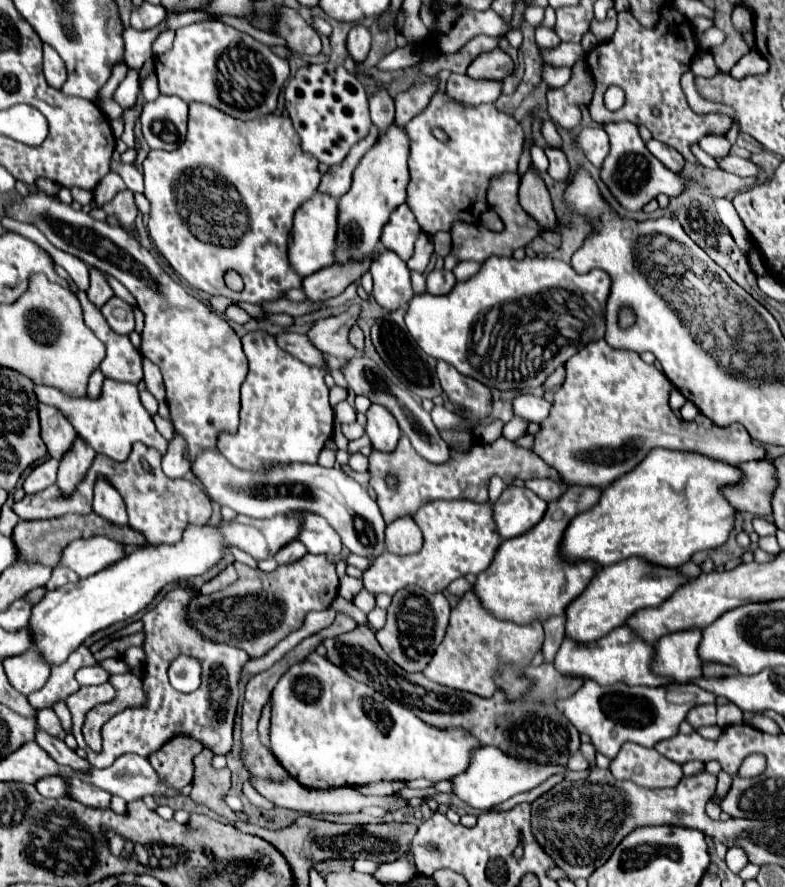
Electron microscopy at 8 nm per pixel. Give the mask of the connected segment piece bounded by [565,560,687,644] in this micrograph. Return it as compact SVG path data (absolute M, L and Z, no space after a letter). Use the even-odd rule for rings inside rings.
M623 560L599 568L589 586L565 610L565 638L579 644L599 640L621 626L639 608L659 606L683 584L683 580L687 578L679 576L673 568L647 568L647 564L639 564L639 560Z

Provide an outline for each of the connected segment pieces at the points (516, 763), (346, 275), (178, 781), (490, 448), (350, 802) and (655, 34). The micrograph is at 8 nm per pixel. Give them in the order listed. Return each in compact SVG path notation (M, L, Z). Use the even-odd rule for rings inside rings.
M479 746L473 750L469 766L461 774L453 776L449 782L453 786L451 792L459 800L463 800L465 804L469 804L473 808L489 810L493 804L499 804L499 802L503 802L519 792L527 792L559 772L563 772L563 768L551 768L551 766L527 764L523 760L511 760L511 756L503 756L503 752L499 752L497 748Z
M367 258L361 264L333 264L327 266L307 278L303 278L303 292L307 296L307 302L327 302L329 298L341 294L351 282L359 280L363 272L369 270L371 258Z
M175 734L169 738L161 750L149 756L153 770L159 774L159 780L171 788L183 788L193 778L193 756L203 750L203 744L187 734Z
M401 436L393 452L381 452L381 450L371 452L369 484L377 494L377 504L387 524L403 516L413 516L421 506L425 506L431 500L467 500L467 492L471 488L477 488L475 498L473 498L475 502L489 502L487 488L493 476L503 478L505 484L511 484L515 478L521 478L521 480L551 478L555 482L561 482L559 472L551 468L547 462L539 460L539 456L531 448L521 448L513 440L507 440L505 436L497 438L493 444L475 442L465 452L459 452L453 446L449 446L449 452L451 452L451 458L445 464L431 464L423 460L415 452L415 448L411 448L411 442L407 440L407 436ZM389 476L395 480L395 486L387 484Z
M251 778L253 786L265 796L269 798L271 802L275 802L277 806L285 806L285 808L293 808L293 810L303 810L303 812L309 812L309 814L321 814L321 812L329 812L329 814L335 814L335 812L361 812L365 806L385 806L385 808L391 808L391 810L397 810L397 808L403 808L407 806L405 800L401 798L377 798L377 796L367 796L367 794L361 794L357 788L329 788L329 790L313 790L313 788L305 788L301 786L297 780L289 778L285 782L273 782L273 780L261 780L261 778Z
M671 4L663 6L663 16L659 24L651 30L643 28L629 12L621 12L619 26L613 38L609 42L599 44L585 56L589 72L597 82L593 100L589 104L591 118L597 124L609 124L621 120L643 124L651 130L655 140L673 146L677 152L681 152L681 156L687 162L699 166L699 160L691 152L691 146L697 144L703 136L725 136L733 126L733 118L727 118L723 114L695 114L687 104L687 98L679 86L679 78L683 70L689 68L691 56L695 56L695 52L697 52L697 44L693 40L691 26L687 18L679 16L679 12L675 12ZM611 84L621 86L627 96L625 106L617 112L609 112L603 106L603 92ZM651 106L661 110L659 118L649 116Z

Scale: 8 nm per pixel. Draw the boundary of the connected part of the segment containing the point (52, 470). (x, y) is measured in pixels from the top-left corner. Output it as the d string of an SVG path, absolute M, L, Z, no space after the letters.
M47 458L39 466L35 466L31 470L31 474L23 482L25 494L35 494L35 492L41 492L47 486L55 484L55 480L57 480L57 466L59 466L59 462L55 458Z

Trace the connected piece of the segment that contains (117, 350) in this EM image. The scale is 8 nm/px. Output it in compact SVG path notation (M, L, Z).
M78 290L76 296L81 302L85 323L107 346L107 354L101 362L101 372L107 378L119 382L139 384L143 380L143 356L131 344L129 336L121 336L113 332L111 326L107 326L107 320L103 320L101 311L89 301L86 292Z

